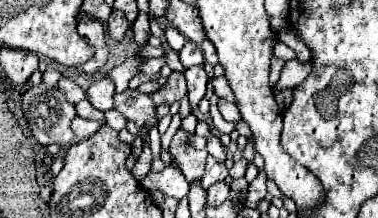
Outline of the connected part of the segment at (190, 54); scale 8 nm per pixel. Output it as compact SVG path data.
M186 42L182 52L180 52L180 62L184 64L184 68L190 68L190 66L200 66L204 64L204 54L202 54L202 48L194 42Z

